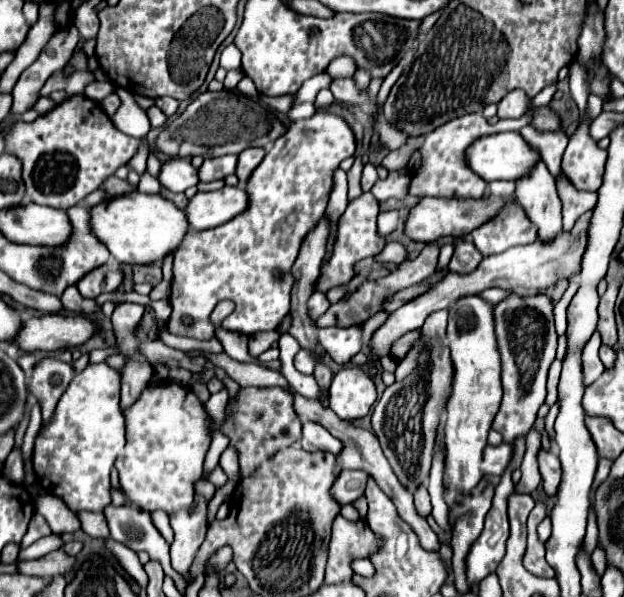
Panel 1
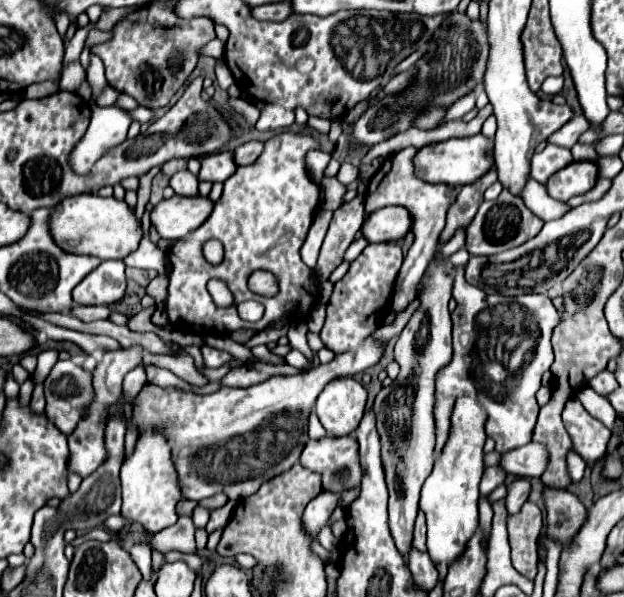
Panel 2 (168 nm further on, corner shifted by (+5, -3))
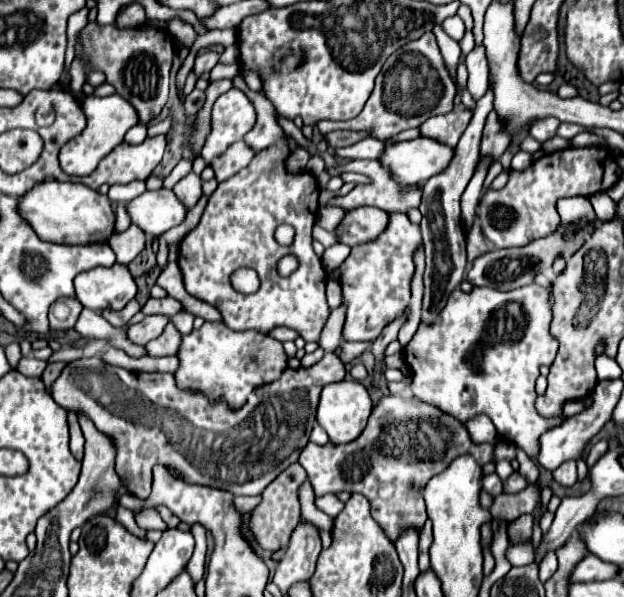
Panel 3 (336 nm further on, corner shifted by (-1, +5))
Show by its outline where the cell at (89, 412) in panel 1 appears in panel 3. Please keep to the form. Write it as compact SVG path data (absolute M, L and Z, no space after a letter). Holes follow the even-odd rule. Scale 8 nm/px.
M146 316L142 322L132 324L126 330L126 336L128 336L130 342L146 346L150 340L154 340L154 338L158 338L162 334L166 324L168 324L166 316Z

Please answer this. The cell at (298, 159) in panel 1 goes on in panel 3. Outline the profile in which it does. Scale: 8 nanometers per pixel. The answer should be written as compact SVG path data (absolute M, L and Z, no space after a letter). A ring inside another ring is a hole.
M284 136L276 144L268 146L262 152L256 152L252 162L242 168L232 178L218 184L216 192L210 196L208 206L202 214L200 224L196 230L192 230L182 242L180 242L180 254L178 254L178 266L182 270L182 282L190 296L216 306L222 312L224 324L236 332L240 330L258 330L262 334L268 334L274 326L288 326L302 334L306 342L318 342L322 326L330 314L326 304L326 270L320 262L320 258L312 250L312 228L318 214L318 198L320 188L312 174L288 174L286 160L290 156L290 138ZM280 224L290 224L296 230L294 242L290 246L280 246L274 238L274 232ZM294 254L298 256L298 270L290 274L288 278L278 276L276 264L282 256ZM240 268L252 268L258 272L260 278L260 290L254 294L240 294L232 288L230 276Z

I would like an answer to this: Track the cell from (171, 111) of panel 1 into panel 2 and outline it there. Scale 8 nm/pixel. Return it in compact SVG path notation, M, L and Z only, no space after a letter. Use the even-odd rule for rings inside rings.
M90 104L90 126L86 130L86 134L82 136L82 140L78 140L78 144L72 148L70 156L68 156L68 164L72 168L72 172L76 174L88 174L92 172L94 168L94 162L98 162L108 150L112 150L114 146L122 144L127 139L128 129L132 122L148 122L152 118L152 110L148 108L134 108L134 110L124 110L120 106L96 106L96 104Z

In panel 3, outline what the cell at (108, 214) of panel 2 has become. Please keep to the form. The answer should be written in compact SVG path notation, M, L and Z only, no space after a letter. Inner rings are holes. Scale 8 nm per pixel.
M46 182L20 198L20 212L30 222L34 232L46 242L54 244L108 244L114 234L116 214L112 210L112 202L106 194L92 190L84 184L72 182Z

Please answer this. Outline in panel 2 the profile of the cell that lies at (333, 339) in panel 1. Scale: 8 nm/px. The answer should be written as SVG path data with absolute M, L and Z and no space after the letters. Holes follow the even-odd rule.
M380 242L368 244L362 254L354 262L350 262L346 276L334 284L334 292L326 308L326 324L320 332L326 348L330 348L334 354L358 348L382 324L390 308L388 300L392 298L392 286L400 270L402 258L404 254L398 244Z

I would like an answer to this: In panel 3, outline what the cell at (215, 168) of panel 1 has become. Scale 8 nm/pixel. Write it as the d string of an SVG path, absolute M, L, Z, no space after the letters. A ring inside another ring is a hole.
M244 142L232 144L226 152L222 152L222 156L218 156L218 158L214 158L210 162L210 166L216 172L216 180L224 182L230 176L234 176L238 170L242 170L246 164L250 164L250 160L254 158L254 154L256 152L250 150Z

